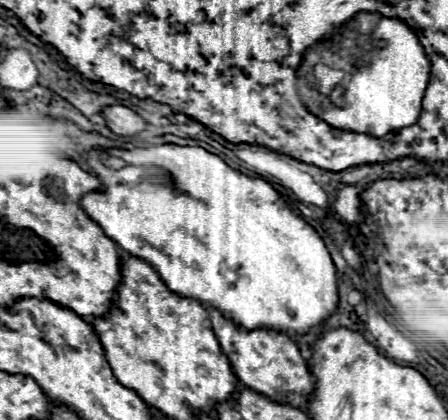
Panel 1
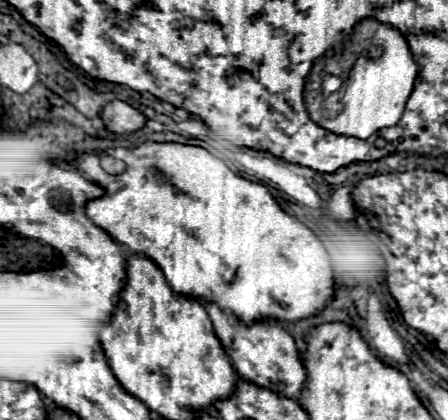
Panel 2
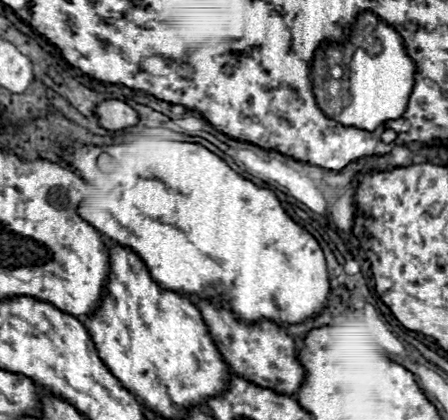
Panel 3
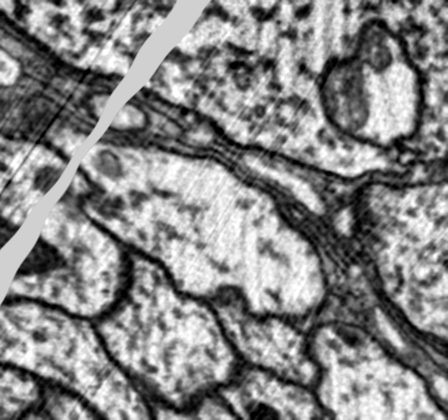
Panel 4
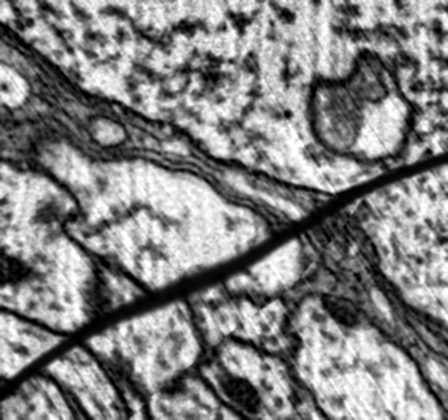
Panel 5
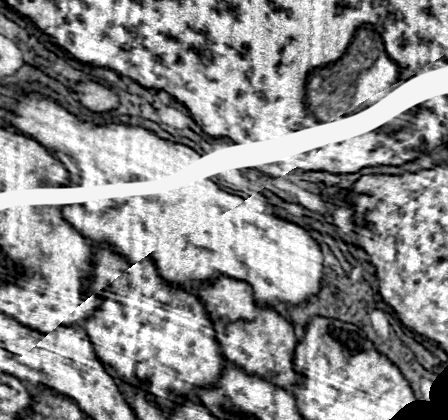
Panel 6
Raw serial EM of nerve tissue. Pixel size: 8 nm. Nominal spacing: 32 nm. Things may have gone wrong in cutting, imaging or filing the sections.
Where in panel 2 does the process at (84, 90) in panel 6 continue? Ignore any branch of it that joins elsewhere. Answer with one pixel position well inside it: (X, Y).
(120, 118)

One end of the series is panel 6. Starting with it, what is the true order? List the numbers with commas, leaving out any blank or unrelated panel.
6, 5, 4, 3, 2, 1

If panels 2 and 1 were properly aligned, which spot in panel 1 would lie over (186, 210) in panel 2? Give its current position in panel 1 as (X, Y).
(184, 211)

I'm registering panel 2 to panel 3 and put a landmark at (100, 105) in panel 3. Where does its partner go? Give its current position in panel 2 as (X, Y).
(102, 105)

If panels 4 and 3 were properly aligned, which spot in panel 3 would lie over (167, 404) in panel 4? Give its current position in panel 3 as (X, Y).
(157, 411)

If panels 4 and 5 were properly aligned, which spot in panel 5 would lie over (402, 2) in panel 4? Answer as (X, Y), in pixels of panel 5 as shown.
(395, 36)

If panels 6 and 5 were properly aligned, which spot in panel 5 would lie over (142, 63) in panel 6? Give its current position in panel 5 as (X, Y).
(146, 96)

